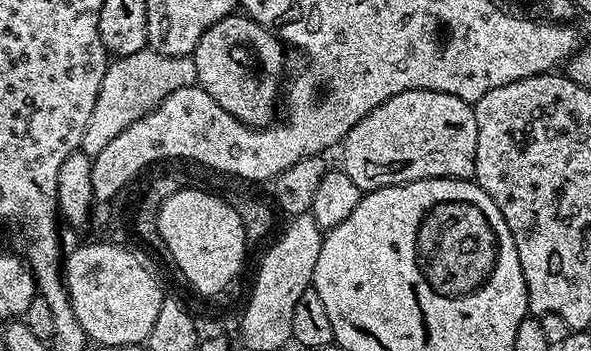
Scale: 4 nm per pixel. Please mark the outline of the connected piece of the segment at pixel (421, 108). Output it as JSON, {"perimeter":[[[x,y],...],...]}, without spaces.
{"perimeter":[[[406,89],[401,91],[401,95],[388,97],[385,103],[381,103],[373,111],[369,111],[369,115],[365,115],[365,119],[361,119],[361,123],[357,123],[357,127],[350,129],[346,137],[343,138],[341,142],[342,149],[343,162],[341,162],[341,168],[344,173],[349,175],[349,179],[353,179],[353,183],[357,183],[360,191],[370,191],[381,187],[389,187],[390,185],[404,185],[410,181],[420,181],[430,177],[471,179],[475,175],[475,156],[477,155],[477,119],[475,118],[475,111],[468,102],[457,99],[457,95],[453,91],[442,93],[441,91],[429,91],[428,89]]]}

